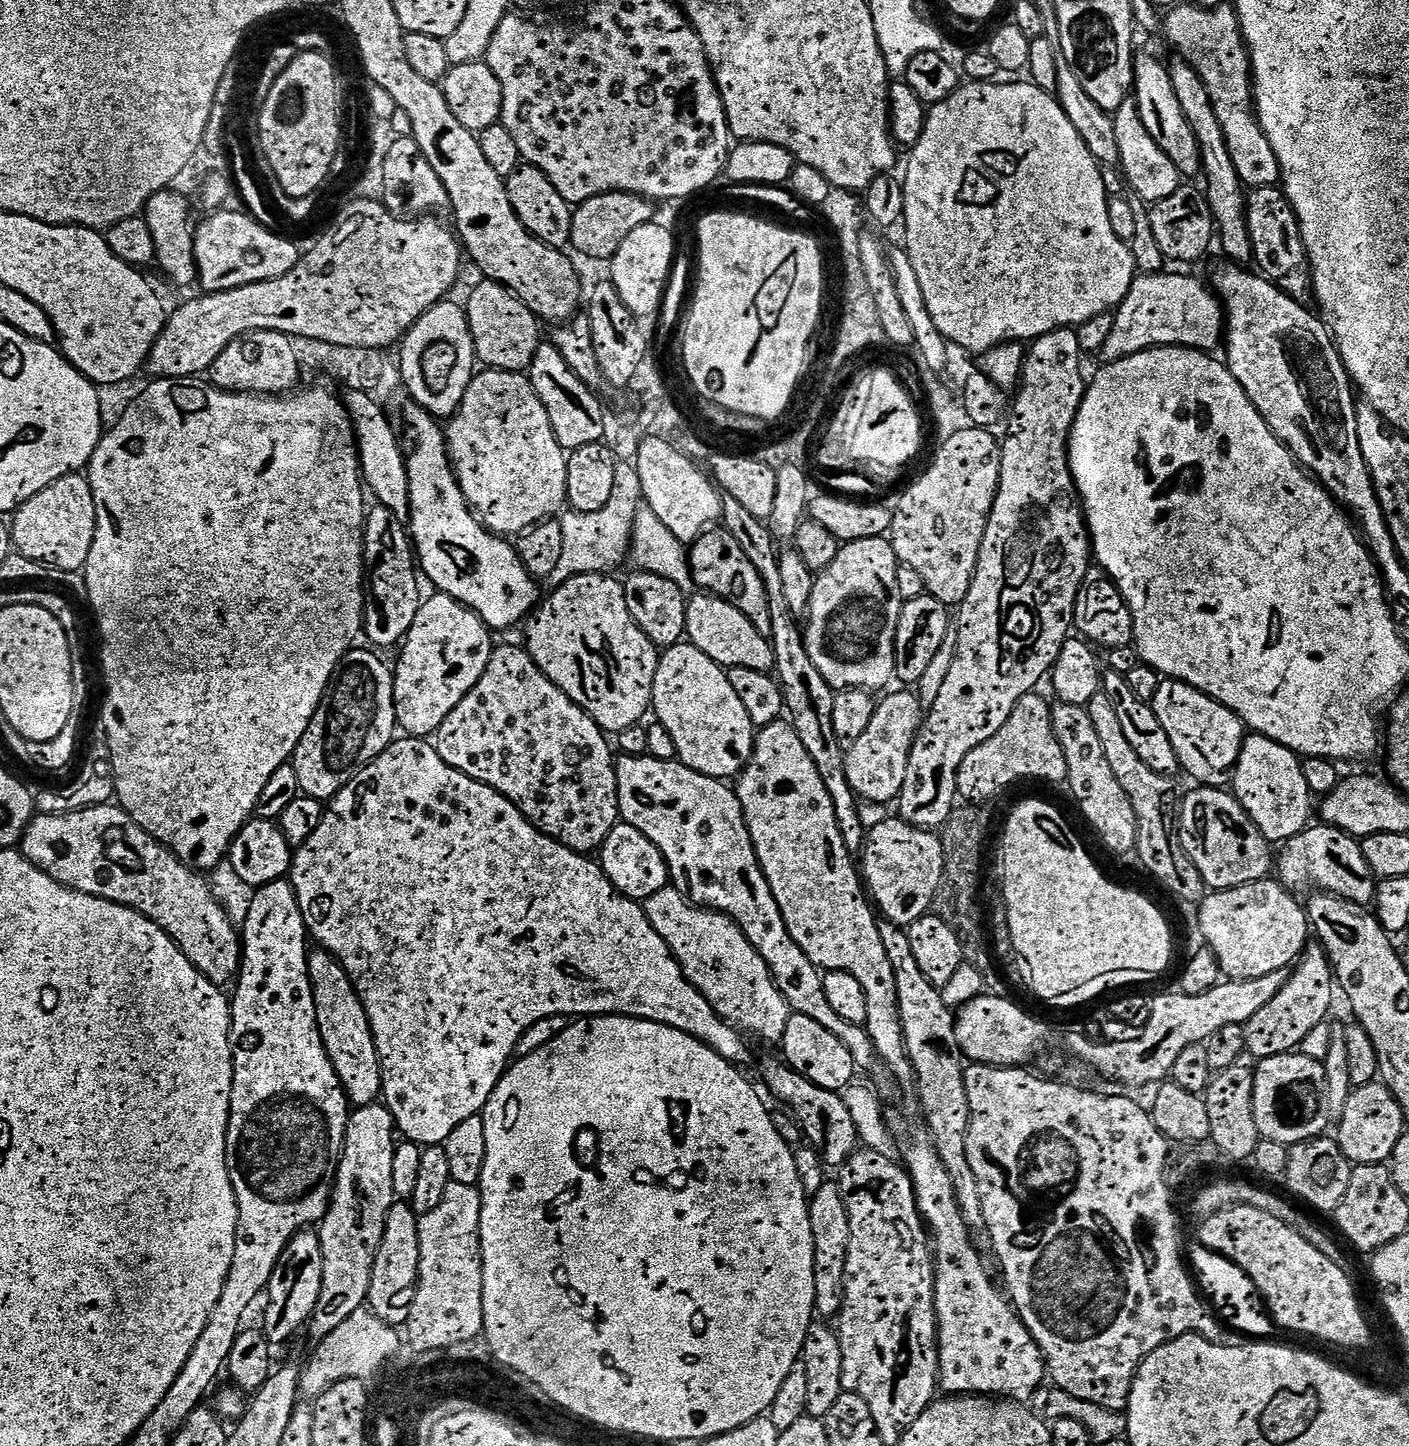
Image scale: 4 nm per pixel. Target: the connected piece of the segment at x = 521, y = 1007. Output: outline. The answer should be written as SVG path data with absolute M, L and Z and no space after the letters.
M424 738L400 739L327 801L318 830L295 849L290 881L297 894L307 935L315 942L317 940L320 943L317 945L344 968L360 996L380 1059L382 1103L390 1110L396 1131L405 1141L421 1146L443 1145L454 1126L466 1122L466 1118L481 1115L490 1094L494 1094L498 1082L508 1071L522 1034L526 1034L534 1022L542 1022L542 1018L551 1016L633 1016L658 1022L690 1034L732 1064L744 1066L748 1060L745 1037L721 1018L704 995L685 978L676 955L644 913L643 903L620 895L595 859L539 832L505 796L498 794L498 790L442 762L435 743Z

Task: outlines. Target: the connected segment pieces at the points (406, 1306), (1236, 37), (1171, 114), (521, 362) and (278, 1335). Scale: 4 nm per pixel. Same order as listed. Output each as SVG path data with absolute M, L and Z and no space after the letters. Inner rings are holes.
M396 1202L386 1214L386 1226L382 1230L382 1242L374 1258L374 1270L370 1274L370 1290L367 1307L382 1322L393 1326L407 1325L410 1306L414 1302L418 1282L418 1222L420 1217L411 1203Z
M1224 2L1219 8L1202 8L1195 3L1184 4L1171 9L1168 16L1163 17L1162 28L1168 35L1168 40L1181 52L1193 72L1198 73L1204 80L1205 86L1217 85L1218 80L1228 80L1228 72L1232 76L1241 76L1247 71L1248 64L1243 55L1245 51L1244 33L1240 30L1240 20L1236 16L1236 9L1231 3ZM1208 28L1216 28L1216 32L1208 32ZM1208 36L1216 36L1216 40L1208 40ZM1219 72L1224 76L1218 76Z
M1137 55L1134 60L1134 101L1139 108L1140 118L1143 126L1149 131L1150 137L1161 147L1161 150L1167 154L1174 162L1174 166L1180 171L1181 177L1200 176L1202 172L1202 161L1200 150L1196 147L1196 135L1194 130L1190 130L1190 122L1182 114L1182 105L1178 103L1178 94L1174 94L1174 86L1168 77L1168 68L1160 65L1152 56Z
M485 279L483 283L473 290L472 297L468 302L466 301L468 324L473 334L476 359L488 370L523 373L531 369L536 349L542 343L538 318L503 284L489 279Z
M305 1230L290 1238L286 1250L282 1250L282 1258L278 1258L278 1266L274 1266L274 1274L270 1274L266 1289L268 1305L264 1308L262 1331L269 1344L279 1346L286 1343L303 1324L305 1327L311 1321L314 1306L318 1306L318 1294L322 1294L323 1277L319 1235L315 1231Z

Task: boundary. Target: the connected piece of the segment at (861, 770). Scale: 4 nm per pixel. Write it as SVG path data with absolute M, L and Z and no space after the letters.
M889 691L889 696L877 703L870 726L866 726L862 738L847 745L844 754L846 782L850 782L852 793L857 798L869 804L891 805L891 800L893 803L900 795L902 782L906 782L912 743L916 741L922 723L922 705L915 691L900 691L904 692Z

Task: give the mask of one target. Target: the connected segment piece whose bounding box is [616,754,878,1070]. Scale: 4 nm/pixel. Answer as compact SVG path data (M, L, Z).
M645 754L621 755L616 760L616 793L620 820L634 826L634 830L642 830L642 834L646 834L646 838L650 838L650 842L658 846L668 867L671 887L677 888L696 907L721 912L735 922L750 942L750 946L764 960L782 998L786 998L789 1009L797 1016L814 1018L818 1026L826 1026L826 1030L830 1030L830 1034L834 1034L834 1038L841 1040L846 1050L850 1050L857 1069L877 1067L878 1057L868 1038L867 1028L842 1022L842 1018L834 1014L830 1002L826 1002L821 969L812 964L804 951L792 941L788 927L785 926L782 914L778 910L778 902L770 890L764 871L760 868L744 821L744 811L735 791L725 781L715 780L706 774L698 774L698 770L690 770L690 766L681 764L679 759L656 760L653 756Z

